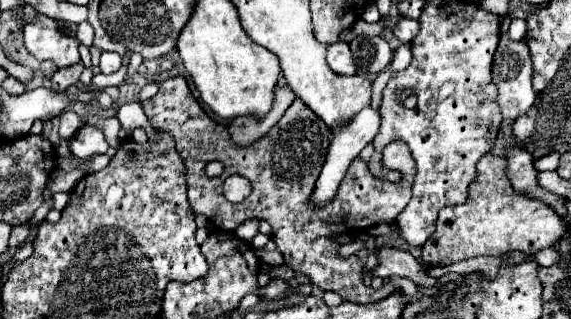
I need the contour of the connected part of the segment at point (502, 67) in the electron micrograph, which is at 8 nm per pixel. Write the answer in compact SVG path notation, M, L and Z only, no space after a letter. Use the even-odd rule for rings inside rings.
M500 39L498 49L494 53L494 63L492 63L492 81L498 87L498 107L502 117L520 117L524 115L534 99L536 93L532 89L532 63L530 63L530 53L524 41L508 41Z

